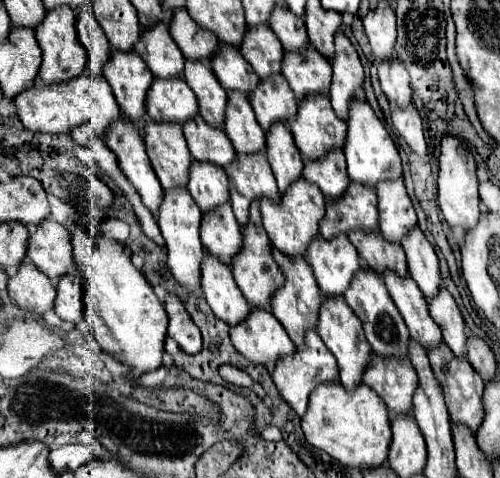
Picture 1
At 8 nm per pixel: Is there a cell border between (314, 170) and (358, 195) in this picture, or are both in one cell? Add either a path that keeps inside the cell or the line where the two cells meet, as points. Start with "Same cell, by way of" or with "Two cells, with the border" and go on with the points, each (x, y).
Two cells, with the border (327, 201), (341, 200), (341, 197), (345, 196), (345, 191), (348, 191), (349, 185), (352, 182)

